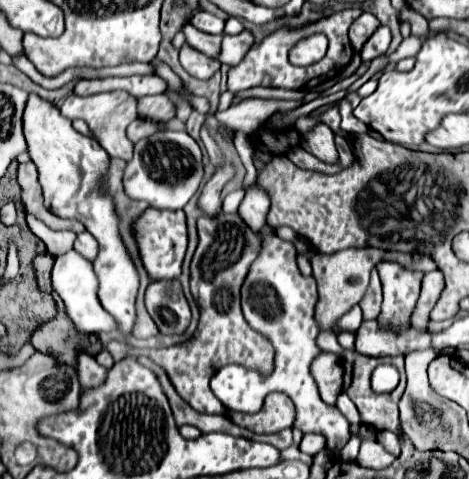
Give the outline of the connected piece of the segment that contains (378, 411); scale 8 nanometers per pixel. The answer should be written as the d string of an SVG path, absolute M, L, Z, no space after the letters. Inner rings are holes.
M324 330L324 332L320 332L318 344L320 344L320 348L322 348L324 352L334 352L334 354L338 354L338 358L342 358L342 362L352 362L352 364L350 364L350 366L352 366L352 380L350 380L350 384L344 384L344 392L346 392L346 394L350 396L350 400L356 404L362 422L369 422L369 425L376 431L392 430L392 432L396 432L396 434L402 434L402 432L400 432L398 403L406 388L404 357L366 358L366 356L354 352L354 350L344 350L344 348L338 344L338 340L336 340L336 332L334 332L334 330ZM380 364L392 364L398 369L400 374L398 386L396 386L392 392L388 392L388 394L376 394L376 392L370 388L370 376L372 376L374 368L380 366Z

